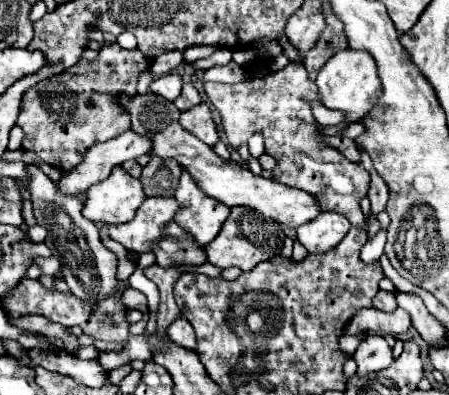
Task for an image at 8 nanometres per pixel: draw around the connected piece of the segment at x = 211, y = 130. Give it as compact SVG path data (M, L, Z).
M204 102L190 110L180 112L180 124L208 146L214 146L218 142L218 132L212 120L212 112Z

